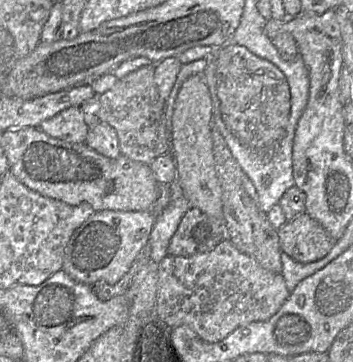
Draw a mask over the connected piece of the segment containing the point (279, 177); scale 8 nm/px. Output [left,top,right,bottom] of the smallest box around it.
[202,51,295,214]

